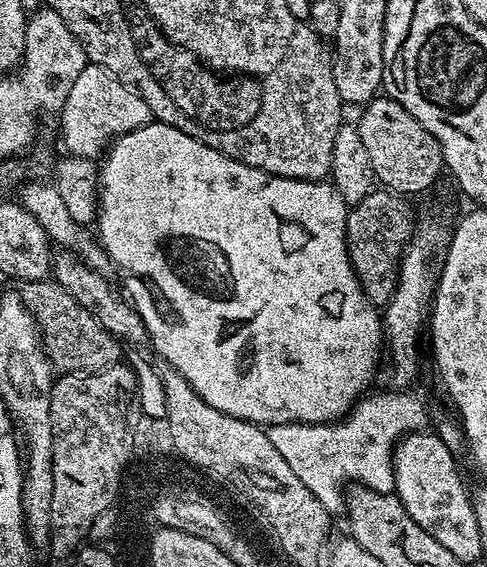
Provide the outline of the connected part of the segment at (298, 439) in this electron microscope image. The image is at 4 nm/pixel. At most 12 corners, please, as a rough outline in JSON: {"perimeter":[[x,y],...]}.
{"perimeter":[[409,390],[361,398],[342,420],[268,427],[332,514],[346,482],[395,488],[394,449],[428,427]]}

